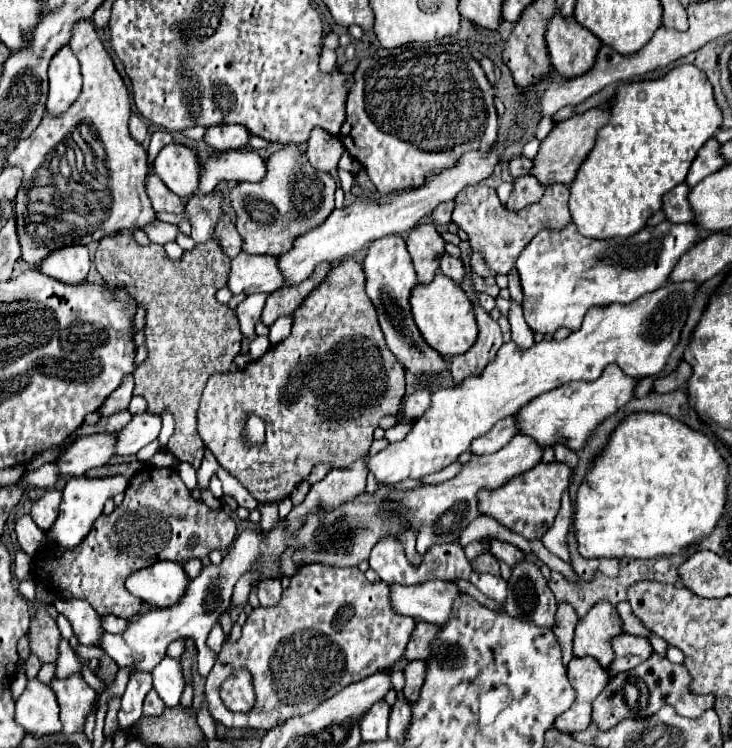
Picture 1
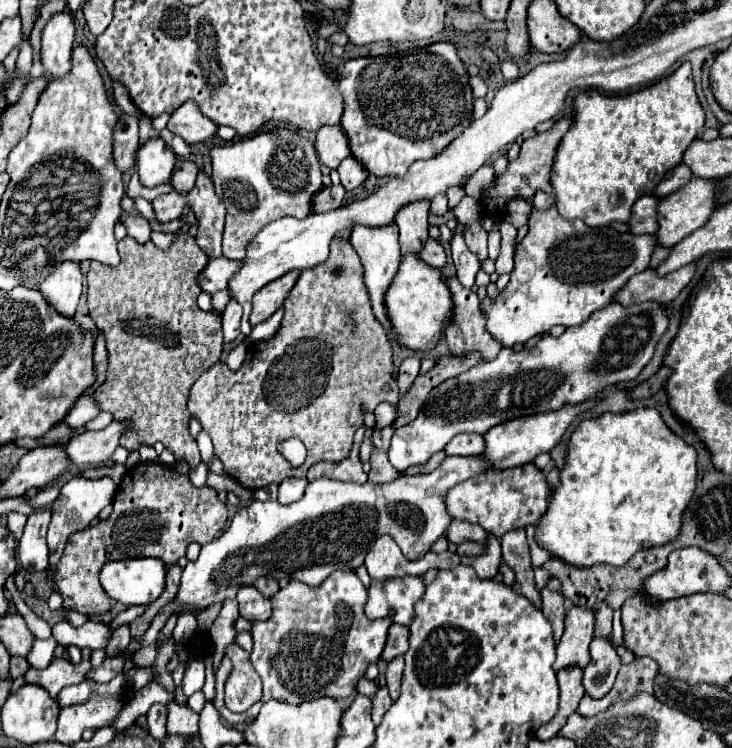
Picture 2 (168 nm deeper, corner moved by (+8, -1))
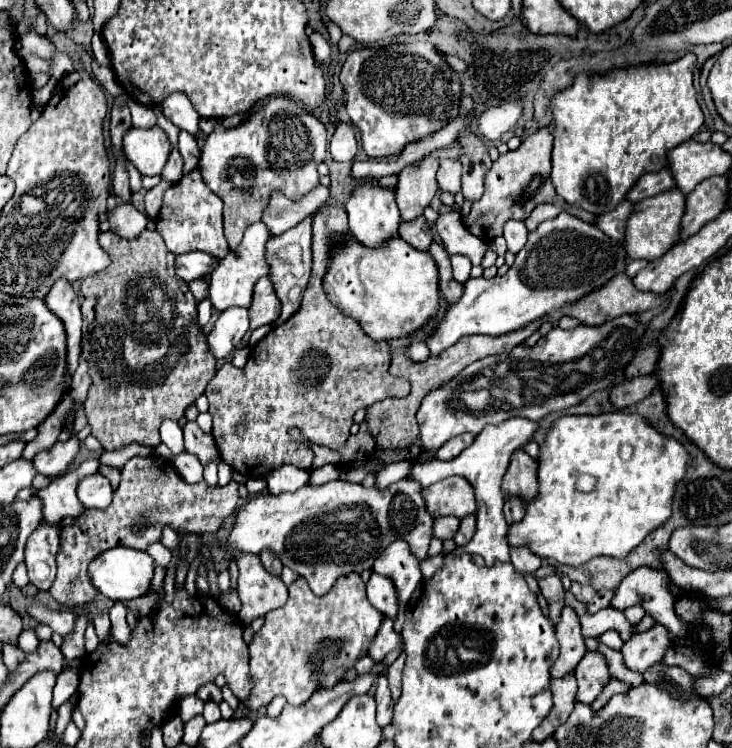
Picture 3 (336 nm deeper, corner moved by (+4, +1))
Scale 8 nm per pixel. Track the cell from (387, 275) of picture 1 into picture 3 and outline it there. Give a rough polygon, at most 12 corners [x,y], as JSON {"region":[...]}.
{"region":[[357,187],[345,203],[353,237],[371,249],[399,235],[393,189]]}

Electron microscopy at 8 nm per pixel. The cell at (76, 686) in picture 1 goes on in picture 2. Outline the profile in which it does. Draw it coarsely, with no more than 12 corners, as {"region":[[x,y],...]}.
{"region":[[53,657],[47,669],[29,667],[25,683],[45,687],[55,699],[63,687],[81,683],[89,659],[71,665]]}

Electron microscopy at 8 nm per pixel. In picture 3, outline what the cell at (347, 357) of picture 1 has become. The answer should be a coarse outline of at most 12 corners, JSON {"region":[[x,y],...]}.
{"region":[[347,213],[313,219],[301,307],[207,383],[213,437],[263,479],[341,449],[409,383],[323,291]]}

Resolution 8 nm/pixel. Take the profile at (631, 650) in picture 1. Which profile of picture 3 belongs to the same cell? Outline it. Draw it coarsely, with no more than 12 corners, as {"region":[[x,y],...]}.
{"region":[[601,651],[577,665],[577,699],[591,705],[611,679]]}

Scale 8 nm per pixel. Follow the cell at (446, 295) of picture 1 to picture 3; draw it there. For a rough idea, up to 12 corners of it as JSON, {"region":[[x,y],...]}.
{"region":[[349,235],[323,279],[373,341],[439,311],[439,269],[403,239]]}

